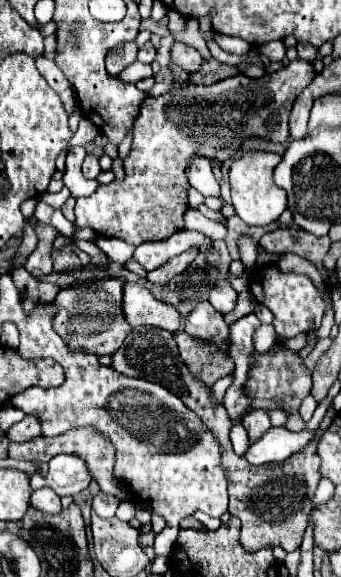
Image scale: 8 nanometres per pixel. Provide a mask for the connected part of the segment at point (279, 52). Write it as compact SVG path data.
M270 41L266 45L260 45L262 55L266 55L270 61L282 61L286 57L286 47L282 41Z

